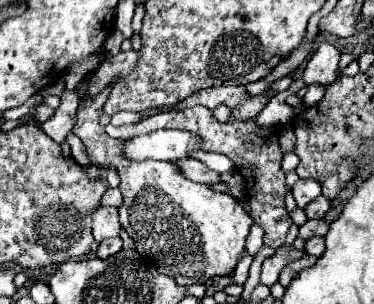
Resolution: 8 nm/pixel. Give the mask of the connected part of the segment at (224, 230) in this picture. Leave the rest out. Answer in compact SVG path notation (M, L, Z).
M110 87L98 97L80 103L78 123L74 135L82 139L90 161L94 165L116 165L120 175L120 191L124 205L120 207L120 221L124 231L134 239L136 251L146 253L146 259L158 269L158 273L172 279L180 277L180 285L208 283L218 275L232 275L240 261L246 245L246 237L252 227L252 217L244 205L224 193L212 191L208 185L188 181L172 163L162 161L126 161L122 159L122 141L106 135L104 127L98 125L102 105Z

